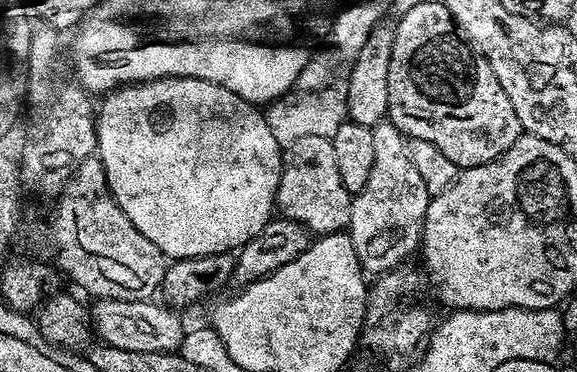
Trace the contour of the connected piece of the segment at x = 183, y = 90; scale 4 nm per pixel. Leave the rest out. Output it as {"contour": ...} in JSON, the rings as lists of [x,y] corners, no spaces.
{"contour":[[[162,76],[158,80],[144,80],[141,84],[127,84],[105,93],[96,108],[96,138],[98,139],[97,157],[104,166],[106,181],[114,201],[128,214],[128,222],[148,238],[148,242],[156,242],[163,256],[179,260],[204,254],[220,254],[241,250],[275,215],[278,198],[278,183],[282,173],[283,145],[276,142],[272,130],[268,130],[265,115],[249,100],[232,94],[232,90],[224,90],[224,86],[216,86],[212,82],[204,82],[198,76]]]}

